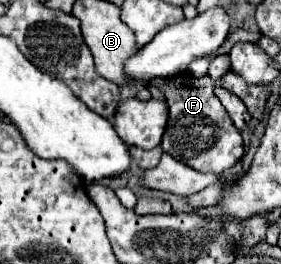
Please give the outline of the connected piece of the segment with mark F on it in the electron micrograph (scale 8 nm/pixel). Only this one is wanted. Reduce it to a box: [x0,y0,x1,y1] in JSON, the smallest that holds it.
[152,76,244,176]

